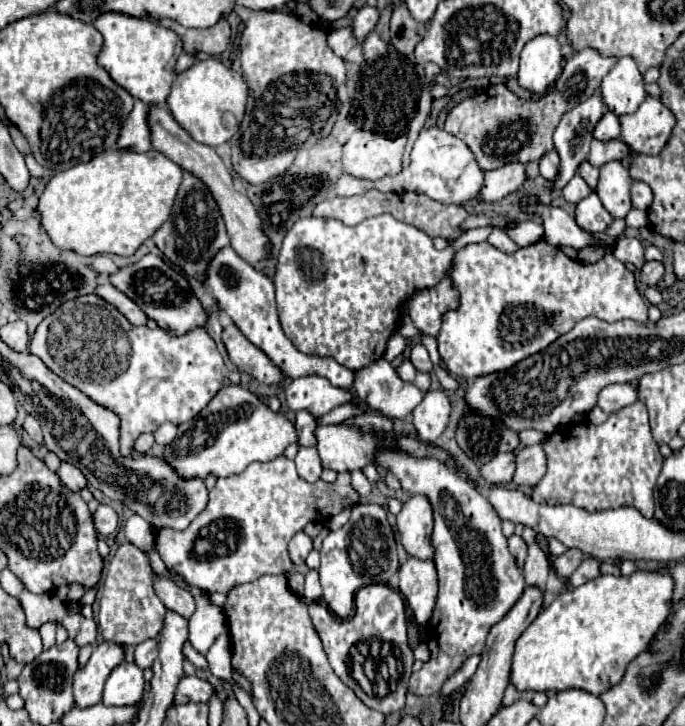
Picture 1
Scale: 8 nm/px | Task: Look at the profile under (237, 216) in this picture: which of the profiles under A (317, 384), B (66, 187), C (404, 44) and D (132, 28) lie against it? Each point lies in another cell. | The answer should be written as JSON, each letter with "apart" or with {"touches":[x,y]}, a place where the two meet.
{"A":"apart","B":{"touches":[168,158]},"C":"apart","D":{"touches":[158,105]}}

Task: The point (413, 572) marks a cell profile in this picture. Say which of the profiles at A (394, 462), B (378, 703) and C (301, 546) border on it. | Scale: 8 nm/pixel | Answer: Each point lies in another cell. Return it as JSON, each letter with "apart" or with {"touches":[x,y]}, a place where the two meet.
{"A":{"touches":[437,591]},"B":{"touches":[403,597]},"C":"apart"}

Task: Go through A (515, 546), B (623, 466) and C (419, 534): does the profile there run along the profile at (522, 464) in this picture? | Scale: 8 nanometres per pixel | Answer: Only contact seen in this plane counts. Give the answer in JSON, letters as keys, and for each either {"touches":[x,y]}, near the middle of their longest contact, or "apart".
{"A":"apart","B":{"touches":[546,466]},"C":"apart"}

